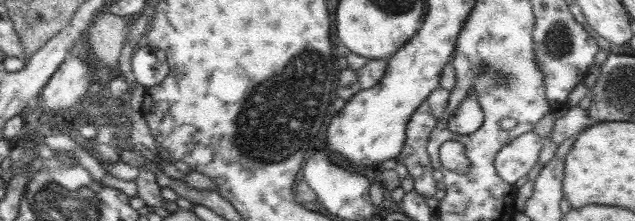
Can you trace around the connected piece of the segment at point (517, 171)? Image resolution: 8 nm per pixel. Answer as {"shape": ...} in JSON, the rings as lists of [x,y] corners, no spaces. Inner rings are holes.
{"shape":[[[528,132],[502,146],[494,159],[496,172],[503,181],[515,185],[520,177],[528,175],[537,166],[544,137]]]}

